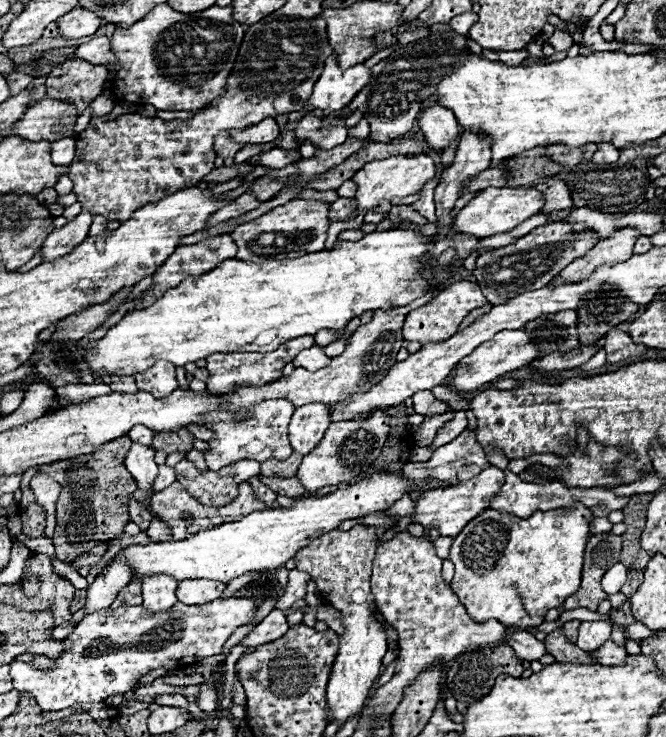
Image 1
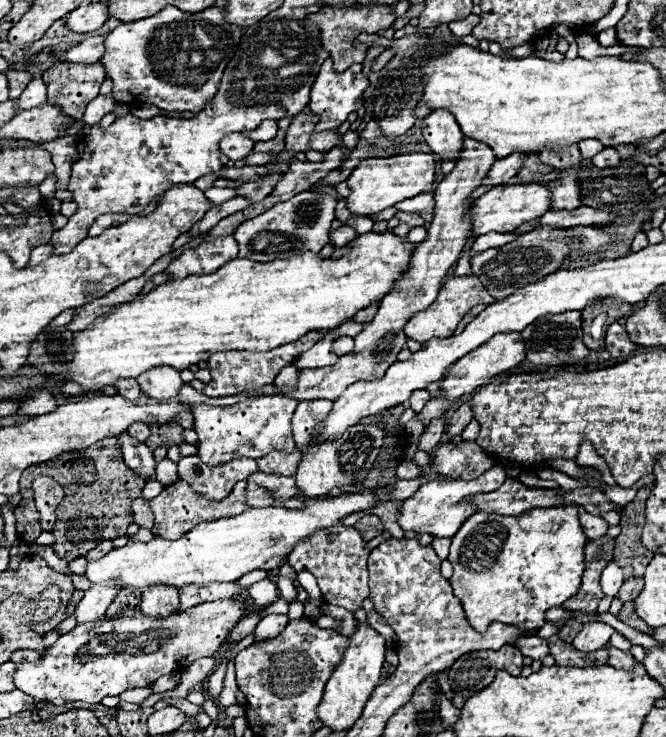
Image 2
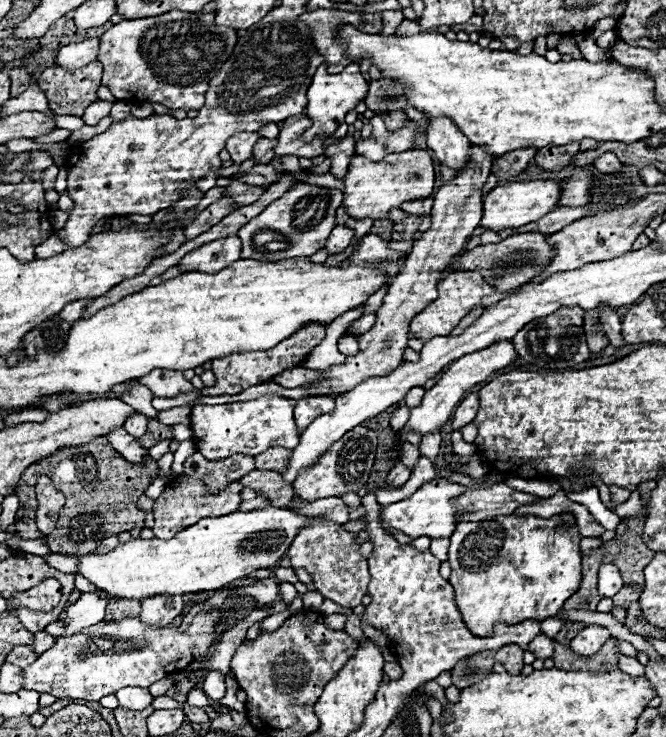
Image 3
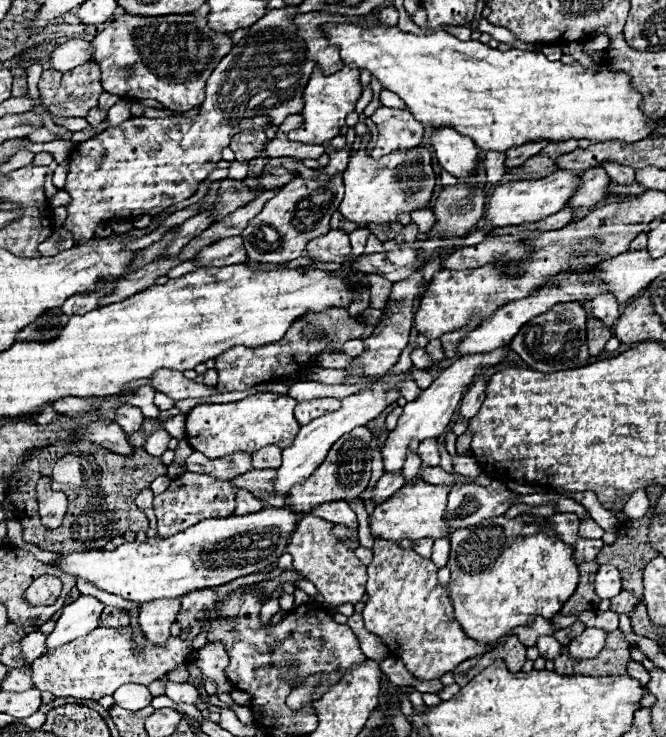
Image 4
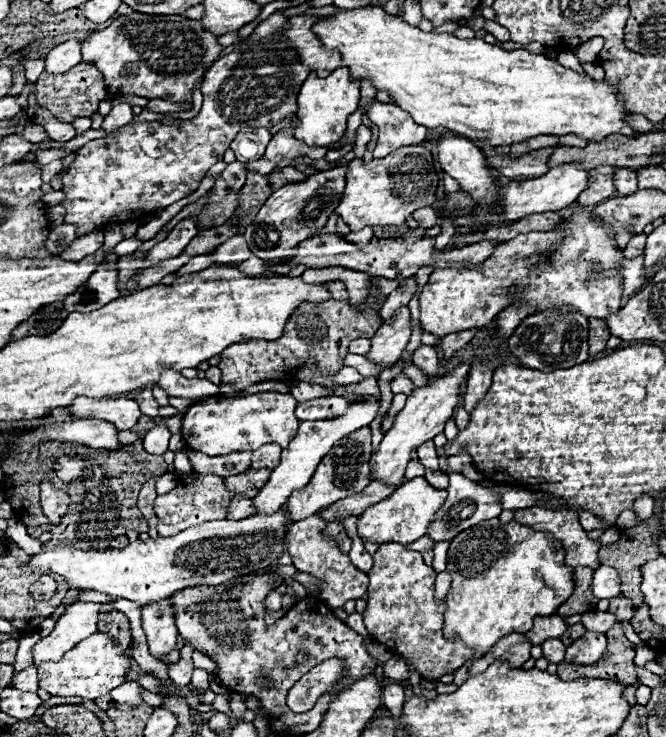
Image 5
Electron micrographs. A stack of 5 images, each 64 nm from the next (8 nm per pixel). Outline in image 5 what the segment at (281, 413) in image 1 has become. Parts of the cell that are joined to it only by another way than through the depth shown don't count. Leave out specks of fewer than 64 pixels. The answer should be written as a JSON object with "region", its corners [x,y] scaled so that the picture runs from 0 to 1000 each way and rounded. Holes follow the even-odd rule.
{"region":[[[387,532],[369,540],[327,543],[324,537],[309,540],[282,554],[273,570],[273,594],[282,608],[309,613],[312,619],[336,619],[351,611],[381,611],[393,602],[420,602],[429,608],[447,586],[450,570],[441,564],[444,543],[435,535]]]}

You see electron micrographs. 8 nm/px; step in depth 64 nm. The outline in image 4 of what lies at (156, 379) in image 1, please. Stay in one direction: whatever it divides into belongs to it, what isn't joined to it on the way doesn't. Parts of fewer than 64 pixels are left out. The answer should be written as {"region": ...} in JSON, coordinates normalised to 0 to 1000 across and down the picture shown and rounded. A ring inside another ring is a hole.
{"region":[[[237,502],[222,516],[222,521],[234,532],[243,532],[261,543],[279,543],[279,540],[297,540],[297,537],[318,537],[321,535],[318,524],[294,521],[291,516],[276,513],[276,507],[267,502]]]}

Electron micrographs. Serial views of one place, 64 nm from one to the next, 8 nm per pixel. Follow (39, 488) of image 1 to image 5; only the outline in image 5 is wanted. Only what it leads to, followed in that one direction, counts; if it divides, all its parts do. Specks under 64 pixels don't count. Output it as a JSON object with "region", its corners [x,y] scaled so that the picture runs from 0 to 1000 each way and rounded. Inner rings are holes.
{"region":[[[75,651],[60,654],[60,687],[75,711],[87,711],[93,706],[93,700],[102,692],[102,684],[105,684],[102,670],[96,670],[93,665],[81,665]]]}

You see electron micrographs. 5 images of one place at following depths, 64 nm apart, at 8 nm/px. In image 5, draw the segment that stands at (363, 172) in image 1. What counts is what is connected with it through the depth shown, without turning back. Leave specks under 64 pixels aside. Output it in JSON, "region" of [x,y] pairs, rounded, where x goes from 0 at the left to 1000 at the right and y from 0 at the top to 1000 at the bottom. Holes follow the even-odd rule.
{"region":[[[637,198],[598,201],[586,212],[559,220],[532,214],[523,220],[520,255],[505,288],[529,315],[547,307],[604,307],[619,288],[652,277],[658,236],[649,223],[649,206]]]}

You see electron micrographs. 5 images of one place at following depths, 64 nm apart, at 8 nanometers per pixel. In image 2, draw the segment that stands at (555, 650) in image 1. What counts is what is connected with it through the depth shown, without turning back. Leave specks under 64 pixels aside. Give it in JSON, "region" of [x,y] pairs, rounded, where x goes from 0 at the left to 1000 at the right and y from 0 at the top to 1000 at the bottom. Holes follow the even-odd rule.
{"region":[[[838,860],[823,866],[826,887],[832,890],[838,904],[904,904],[913,896],[910,879],[895,885],[871,885],[859,874],[847,871]]]}

